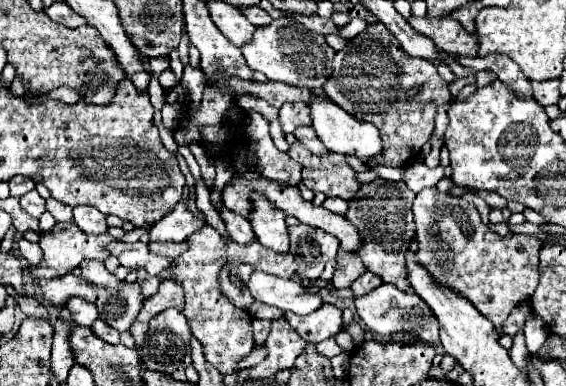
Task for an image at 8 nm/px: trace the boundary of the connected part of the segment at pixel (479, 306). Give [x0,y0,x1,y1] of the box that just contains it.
[412,188,542,330]

